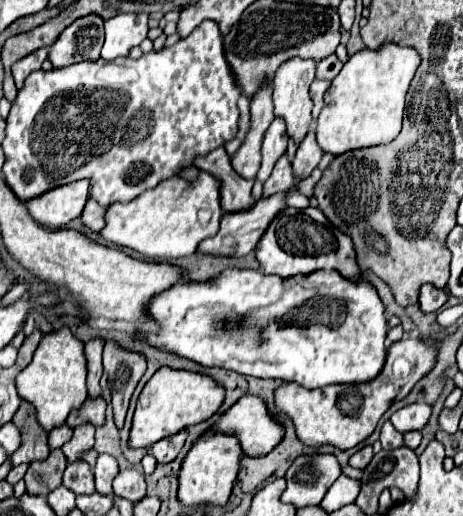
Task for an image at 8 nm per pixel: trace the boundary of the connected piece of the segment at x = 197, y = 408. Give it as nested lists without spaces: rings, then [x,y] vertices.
[[[161,367],[147,381],[147,385],[143,387],[143,391],[139,395],[129,445],[131,447],[151,447],[153,443],[157,443],[165,437],[173,437],[179,431],[191,427],[191,425],[197,425],[197,423],[209,419],[213,413],[217,413],[223,399],[225,399],[223,385],[213,383],[213,379],[209,375]]]

